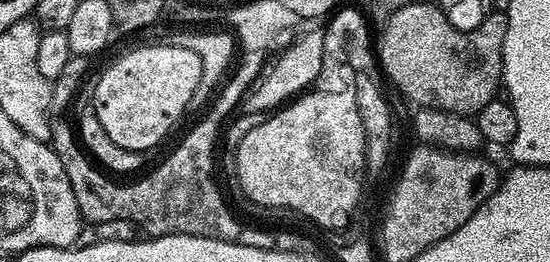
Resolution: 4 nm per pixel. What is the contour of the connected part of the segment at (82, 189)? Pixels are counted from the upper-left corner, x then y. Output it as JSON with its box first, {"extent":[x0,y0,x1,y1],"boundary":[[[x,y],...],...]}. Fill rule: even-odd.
{"extent":[51,111,243,241],"boundary":[[[209,111],[204,113],[201,121],[182,138],[181,145],[154,172],[146,171],[144,173],[146,176],[142,180],[135,181],[134,184],[116,184],[115,181],[108,180],[108,178],[113,178],[106,175],[90,159],[84,147],[79,143],[79,136],[74,125],[67,117],[54,115],[51,119],[51,130],[53,131],[51,147],[63,162],[67,178],[75,190],[75,198],[81,215],[88,223],[98,224],[112,220],[129,220],[136,224],[142,233],[153,238],[158,236],[198,236],[212,240],[236,241],[238,239],[243,227],[242,221],[239,222],[233,217],[232,210],[225,205],[225,200],[221,197],[216,182],[213,181],[213,143],[217,140],[219,125],[214,122]]]}

